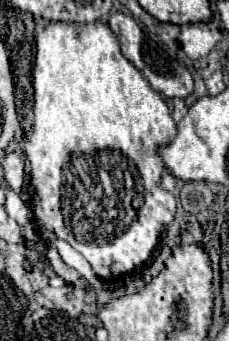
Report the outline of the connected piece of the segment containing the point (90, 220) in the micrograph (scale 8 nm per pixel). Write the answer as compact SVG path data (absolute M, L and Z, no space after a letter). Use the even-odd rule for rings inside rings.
M49 22L35 34L35 42L35 124L33 136L25 138L22 143L23 152L31 164L29 184L33 192L33 216L35 222L45 224L57 234L57 238L67 240L77 252L81 252L99 278L111 280L145 264L151 258L153 248L159 244L161 230L175 218L177 200L173 194L157 186L165 172L161 158L157 156L157 146L175 138L175 122L165 100L149 86L141 70L121 54L117 36L105 22ZM73 180L79 180L77 184L83 184L83 194L89 194L83 204L87 236L81 240L77 240L73 230L67 228L61 210L63 186L65 182L71 182L73 186Z

